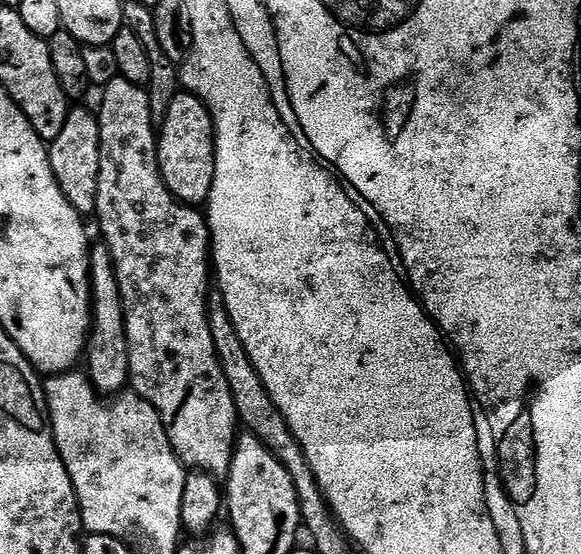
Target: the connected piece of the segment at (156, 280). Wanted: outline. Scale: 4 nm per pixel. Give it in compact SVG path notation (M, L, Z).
M123 26L116 39L112 41L111 51L118 71L124 79L113 79L105 87L101 95L101 111L96 112L97 124L99 125L99 137L101 138L101 164L99 165L99 193L97 194L97 209L95 220L101 226L100 238L109 247L111 257L115 261L115 269L119 277L119 293L123 297L123 313L127 325L127 341L131 353L131 369L129 370L129 382L136 394L142 395L148 403L159 413L167 429L167 437L175 449L175 453L185 464L186 468L195 471L206 471L214 477L224 477L229 473L231 457L233 456L233 444L237 442L239 434L239 420L235 401L231 397L231 389L227 385L227 377L223 377L223 369L217 360L215 353L215 341L211 341L211 329L207 325L207 309L205 300L211 290L211 236L206 216L201 215L196 206L177 202L173 194L167 189L167 185L161 176L159 161L157 160L157 137L158 130L155 128L151 117L151 105L149 104L149 92L146 86L150 79L150 59L142 42L129 27Z

